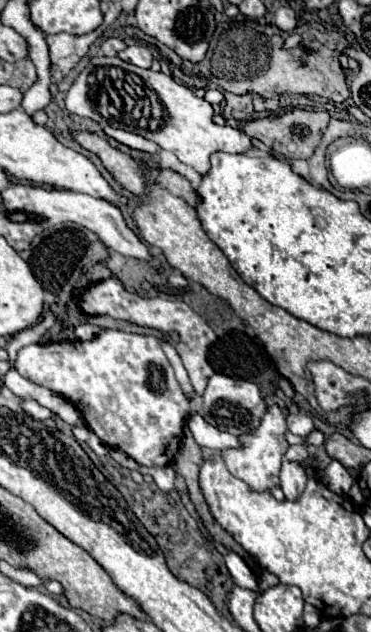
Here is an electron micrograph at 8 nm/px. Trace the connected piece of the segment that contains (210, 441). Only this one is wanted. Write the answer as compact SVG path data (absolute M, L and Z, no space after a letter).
M190 415L188 427L190 427L196 443L202 445L202 447L210 447L210 449L218 449L218 451L242 447L242 441L240 441L238 437L214 429L214 427L208 425L200 415Z

